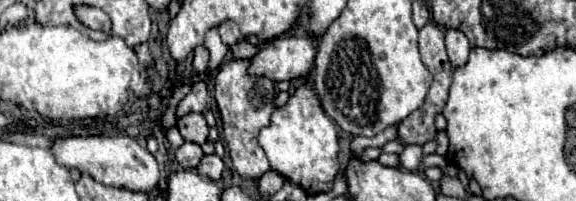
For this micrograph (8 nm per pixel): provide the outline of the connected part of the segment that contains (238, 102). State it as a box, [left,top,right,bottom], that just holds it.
[216,60,274,180]

